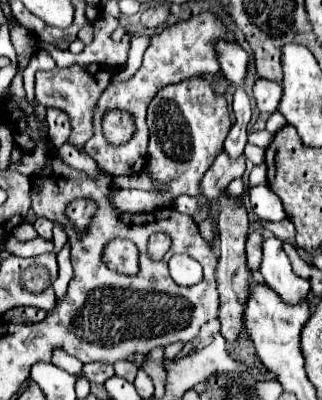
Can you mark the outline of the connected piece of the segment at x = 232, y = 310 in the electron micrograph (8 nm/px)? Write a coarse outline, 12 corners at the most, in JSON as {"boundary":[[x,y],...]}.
{"boundary":[[219,197],[219,321],[233,345],[251,273],[247,211]]}

